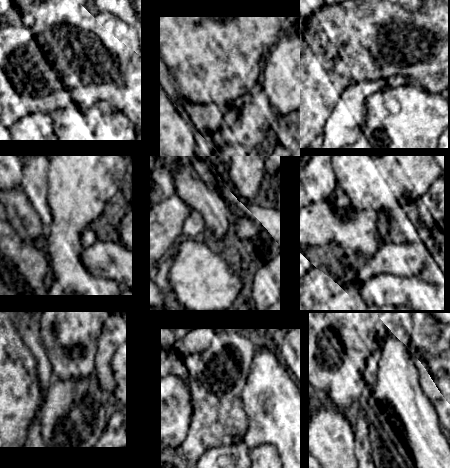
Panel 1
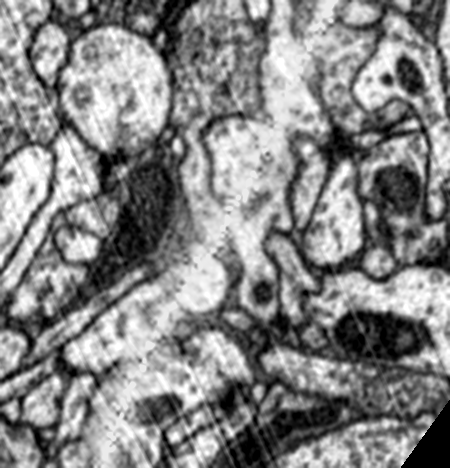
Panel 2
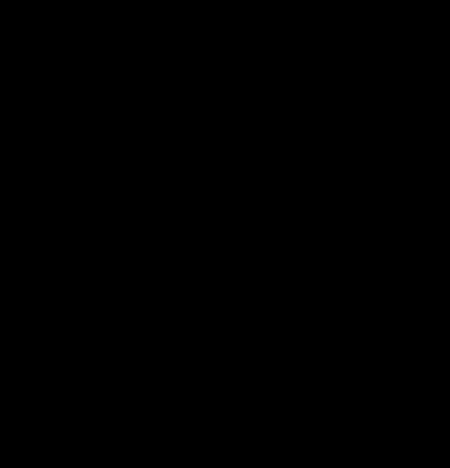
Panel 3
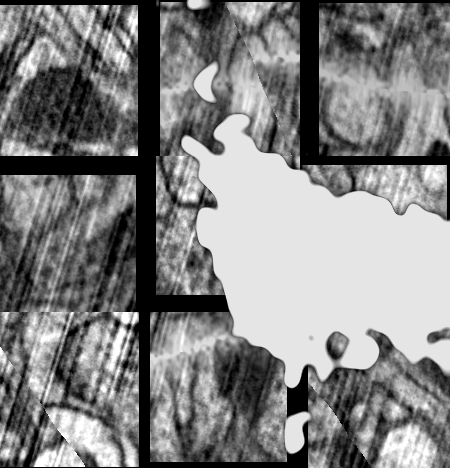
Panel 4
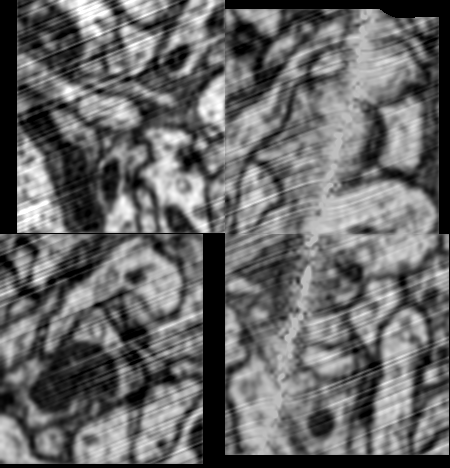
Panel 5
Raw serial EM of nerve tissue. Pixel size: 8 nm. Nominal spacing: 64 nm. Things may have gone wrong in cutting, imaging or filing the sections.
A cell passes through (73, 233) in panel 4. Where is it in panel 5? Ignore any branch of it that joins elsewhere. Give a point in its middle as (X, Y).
(136, 46)

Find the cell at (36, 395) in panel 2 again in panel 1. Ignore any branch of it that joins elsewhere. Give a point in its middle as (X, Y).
(265, 466)

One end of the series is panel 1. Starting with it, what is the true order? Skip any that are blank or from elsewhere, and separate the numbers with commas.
1, 4, 5, 2

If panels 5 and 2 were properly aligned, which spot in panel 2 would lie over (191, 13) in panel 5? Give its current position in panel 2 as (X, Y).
(276, 234)

